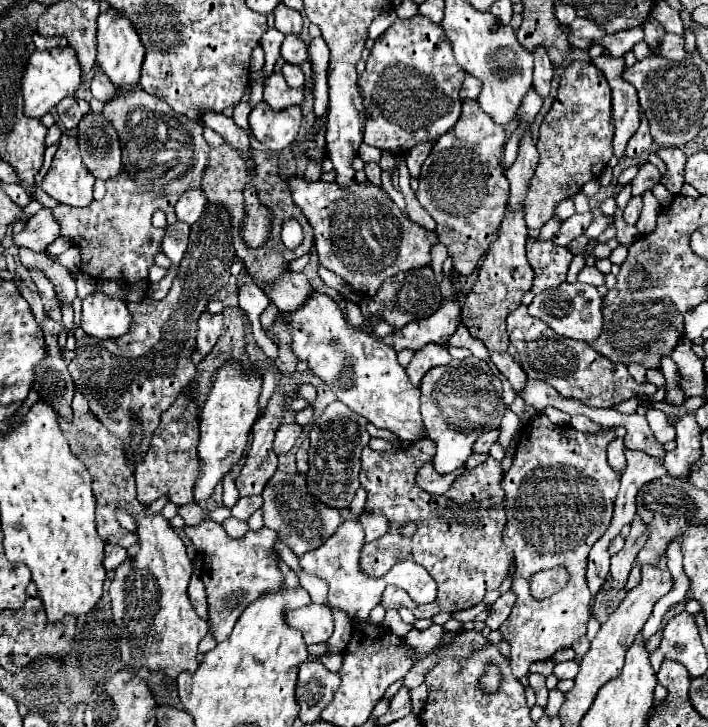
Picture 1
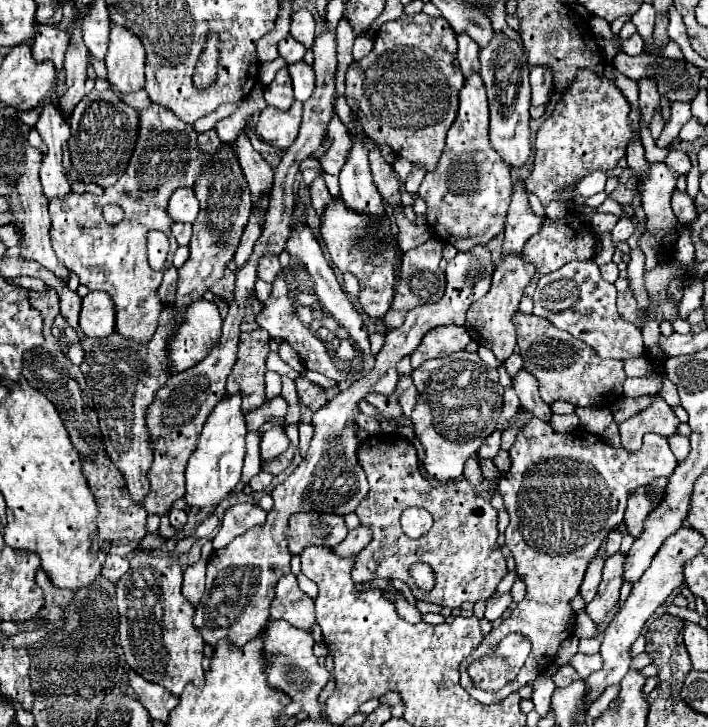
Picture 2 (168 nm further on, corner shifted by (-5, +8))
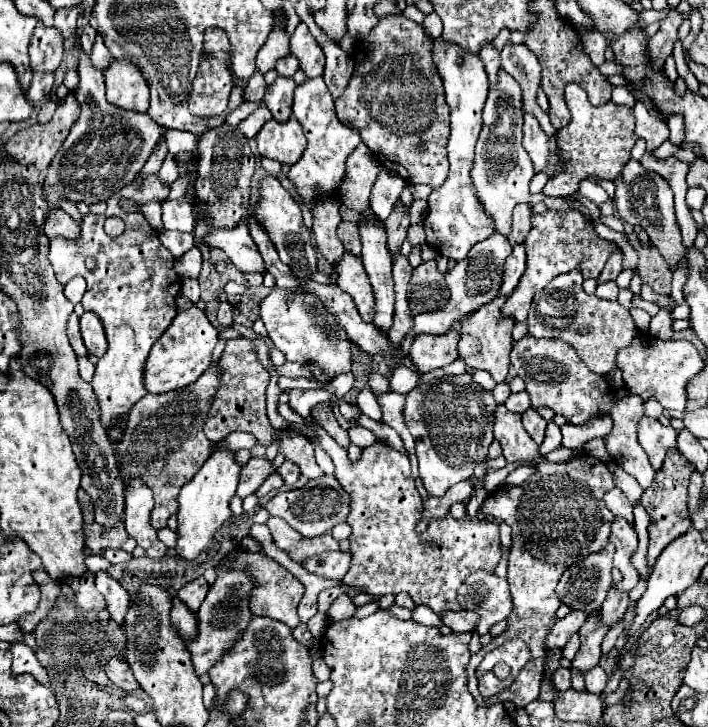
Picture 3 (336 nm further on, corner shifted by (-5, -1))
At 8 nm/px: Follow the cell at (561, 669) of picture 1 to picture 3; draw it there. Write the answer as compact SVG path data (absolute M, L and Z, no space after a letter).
M594 667L590 673L584 675L584 681L586 681L586 689L588 689L590 693L600 695L600 693L604 691L604 687L606 687L608 677L606 677L606 673L604 673L602 667Z

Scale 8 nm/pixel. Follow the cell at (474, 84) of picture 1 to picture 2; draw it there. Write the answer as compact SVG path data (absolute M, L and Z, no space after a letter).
M458 34L458 62L466 78L478 72L478 44L466 34Z

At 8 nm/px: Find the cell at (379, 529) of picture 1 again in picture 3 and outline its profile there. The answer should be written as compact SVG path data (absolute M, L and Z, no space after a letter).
M342 551L322 553L322 557L312 557L304 565L306 571L324 579L334 579L334 581L342 581L348 567L350 567L350 553L342 553Z

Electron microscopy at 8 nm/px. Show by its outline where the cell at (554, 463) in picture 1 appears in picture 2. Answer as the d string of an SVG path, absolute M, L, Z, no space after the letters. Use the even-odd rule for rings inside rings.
M532 418L516 436L516 442L510 448L510 470L501 477L498 490L502 492L504 506L510 514L510 524L506 528L506 546L512 550L512 556L516 560L516 572L526 582L526 596L522 602L516 604L516 610L510 612L506 620L498 628L494 628L490 634L484 636L484 642L480 648L476 648L464 663L460 666L460 684L464 686L472 698L476 698L482 704L498 704L508 694L518 692L522 686L530 686L542 670L546 670L552 664L552 658L556 656L558 646L572 636L574 632L574 618L576 612L572 610L570 602L580 594L580 586L586 574L586 568L590 560L594 558L594 552L598 550L600 542L606 538L608 530L616 528L624 520L626 500L632 490L638 486L648 484L654 476L670 476L674 468L678 466L676 456L668 448L668 442L658 434L646 434L643 437L641 450L628 453L614 446L608 446L598 440L598 436L588 432L554 432L554 428L538 418ZM510 632L520 632L532 642L532 652L522 666L522 672L518 672L516 680L506 684L500 690L482 690L468 678L468 666L486 656L498 640L502 640Z

